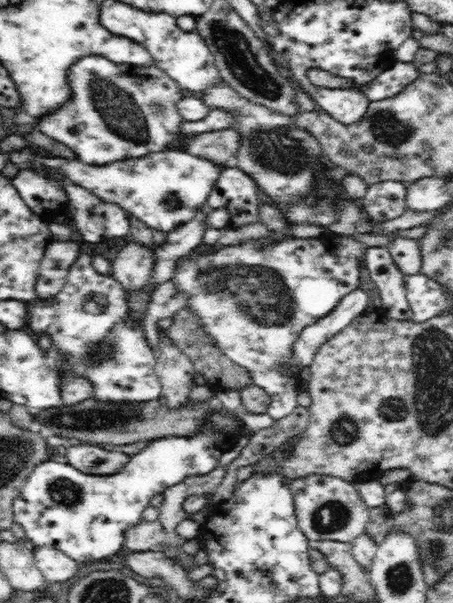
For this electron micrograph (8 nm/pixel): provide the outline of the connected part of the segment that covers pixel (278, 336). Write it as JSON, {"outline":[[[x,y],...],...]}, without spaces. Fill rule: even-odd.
{"outline":[[[327,234],[315,239],[285,239],[266,245],[262,241],[245,241],[227,245],[209,253],[191,253],[189,260],[179,266],[171,278],[177,291],[188,295],[187,309],[191,310],[201,327],[212,337],[219,351],[232,362],[245,367],[252,383],[262,387],[271,398],[266,414],[274,420],[289,416],[299,409],[297,393],[299,373],[288,373],[284,365],[292,356],[295,340],[302,331],[326,317],[351,291],[359,287],[362,258],[366,247],[349,237]]]}

